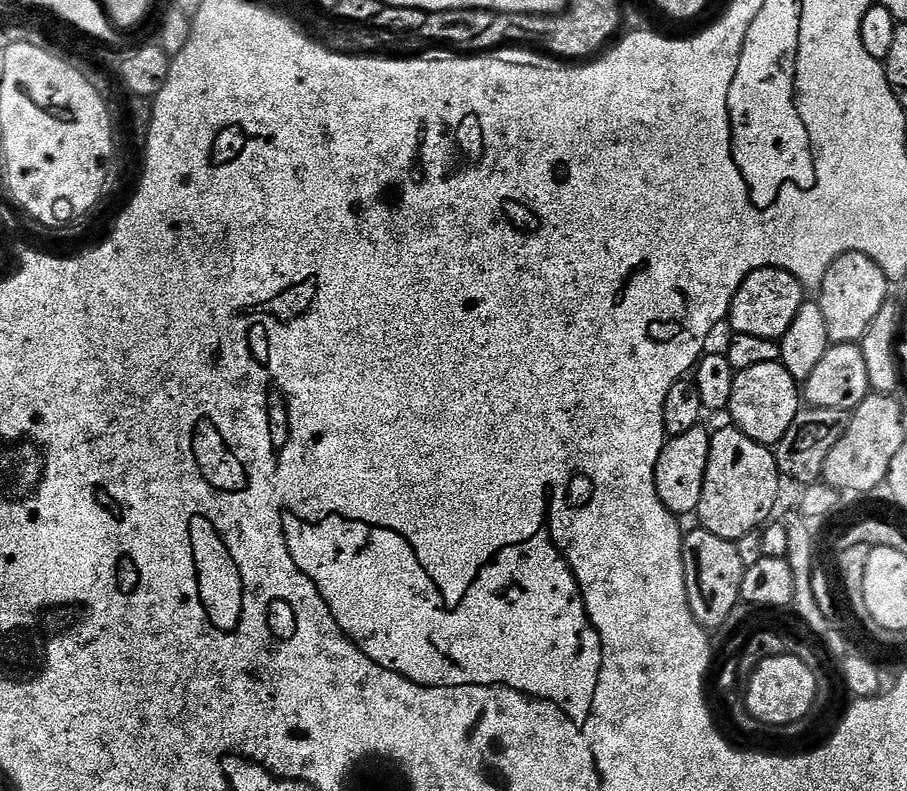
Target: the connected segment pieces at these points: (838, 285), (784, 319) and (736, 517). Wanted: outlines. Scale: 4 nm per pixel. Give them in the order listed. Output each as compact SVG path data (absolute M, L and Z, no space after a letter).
M861 252L842 254L826 270L826 278L818 289L818 303L826 318L826 334L832 344L854 344L863 340L870 322L878 315L878 310L889 303L890 282L886 274L873 260Z
M763 268L762 270L754 270L744 279L742 286L738 286L738 290L734 294L732 305L728 311L728 319L726 321L727 327L732 327L733 329L731 331L737 336L741 336L742 334L754 334L754 338L770 338L771 340L779 341L780 337L786 334L786 330L790 330L790 322L794 322L794 317L798 314L798 310L805 304L806 296L804 295L806 295L804 285L797 282L797 280L795 280L786 270L782 270L781 268Z
M735 426L727 427L711 433L702 498L694 516L700 519L697 520L699 527L710 530L710 534L735 542L769 523L771 516L768 515L775 510L776 499L780 496L782 477L769 445L754 442Z

